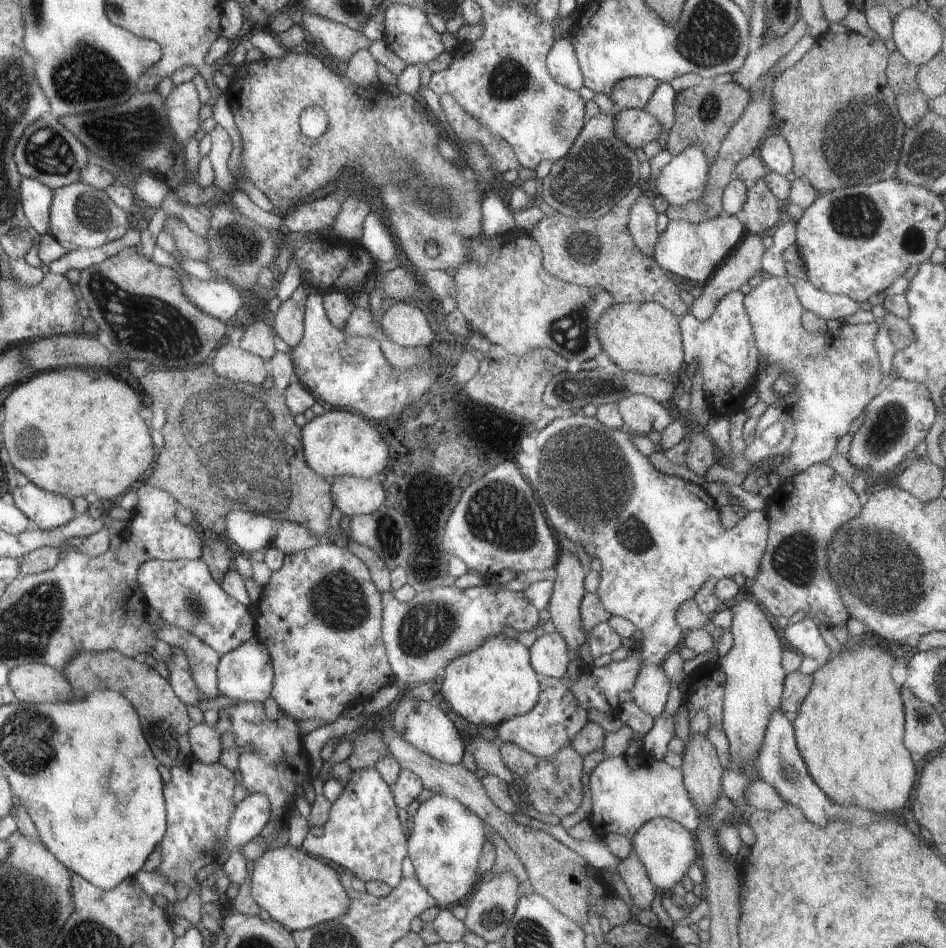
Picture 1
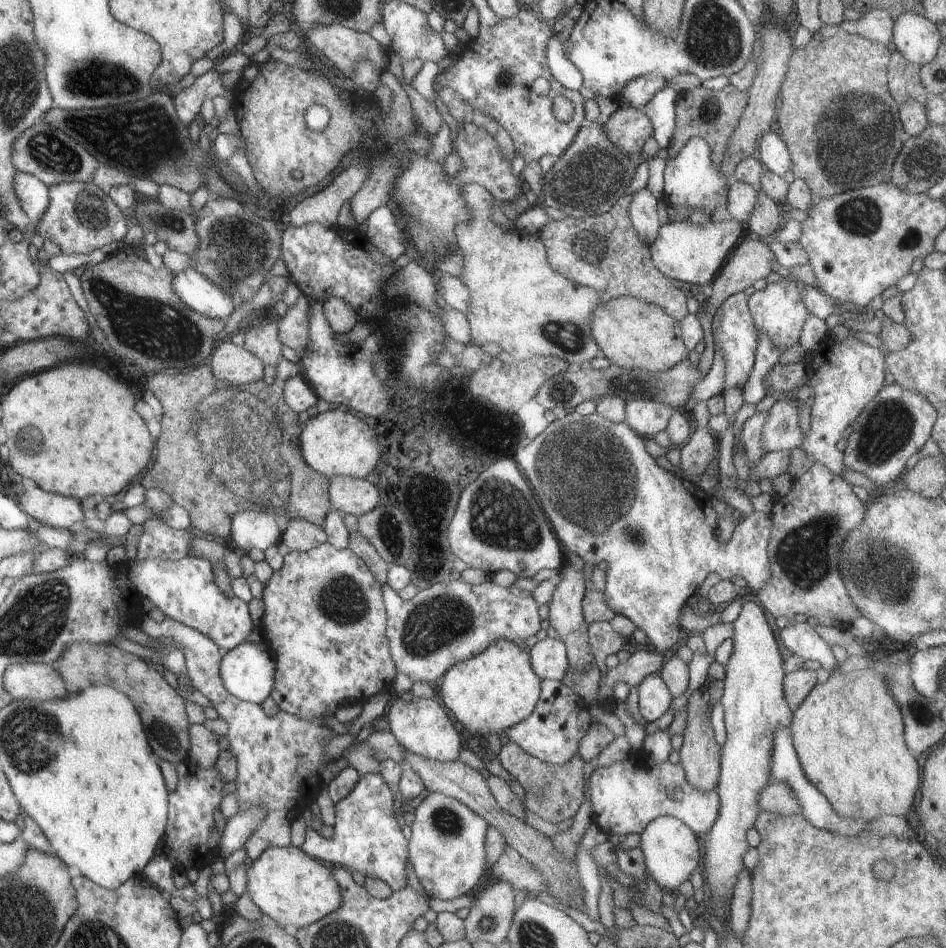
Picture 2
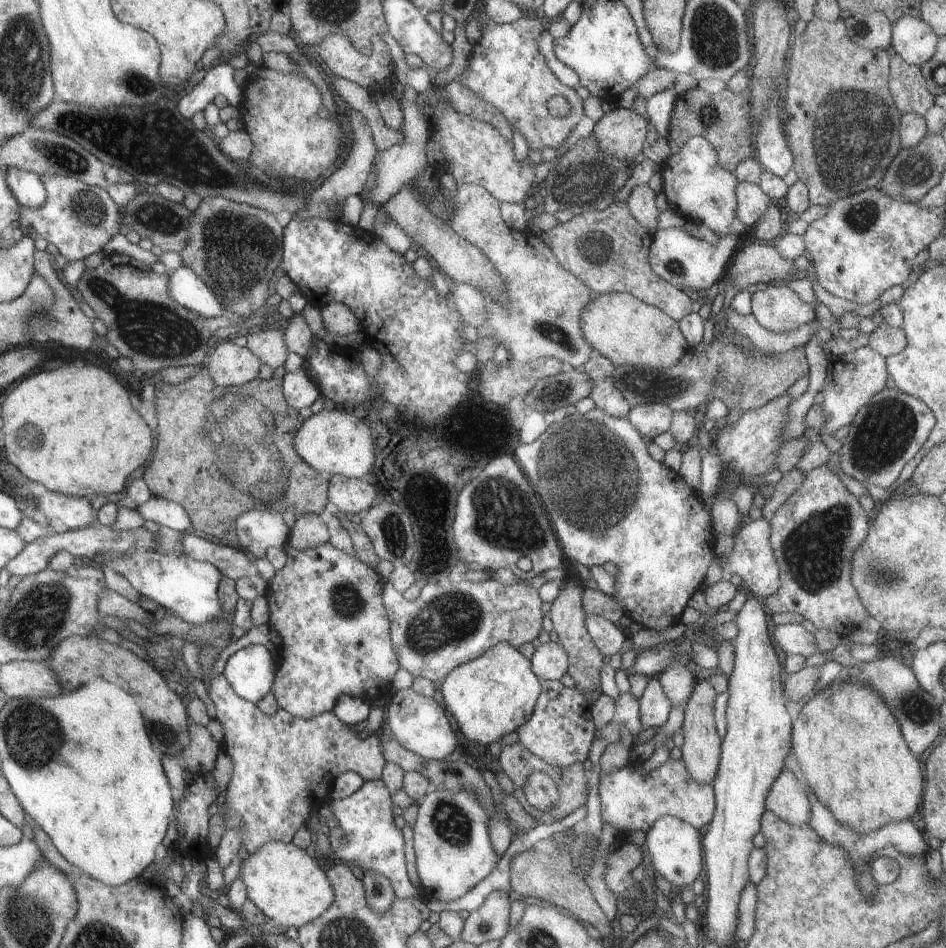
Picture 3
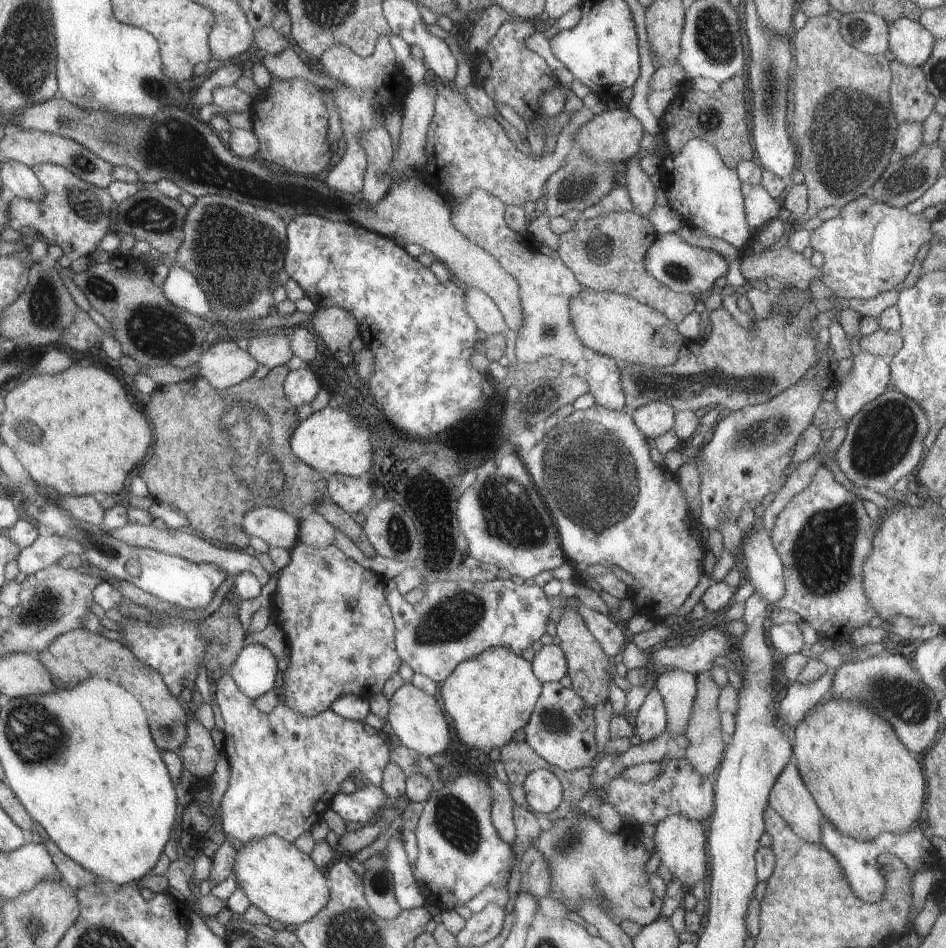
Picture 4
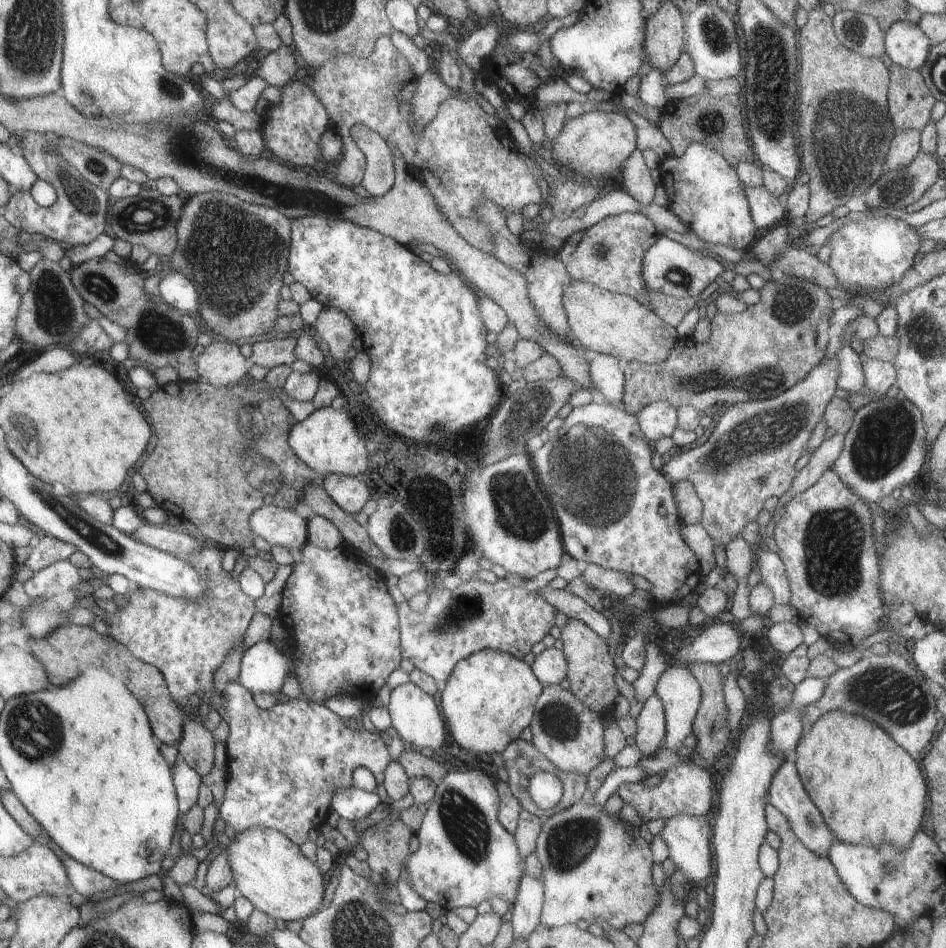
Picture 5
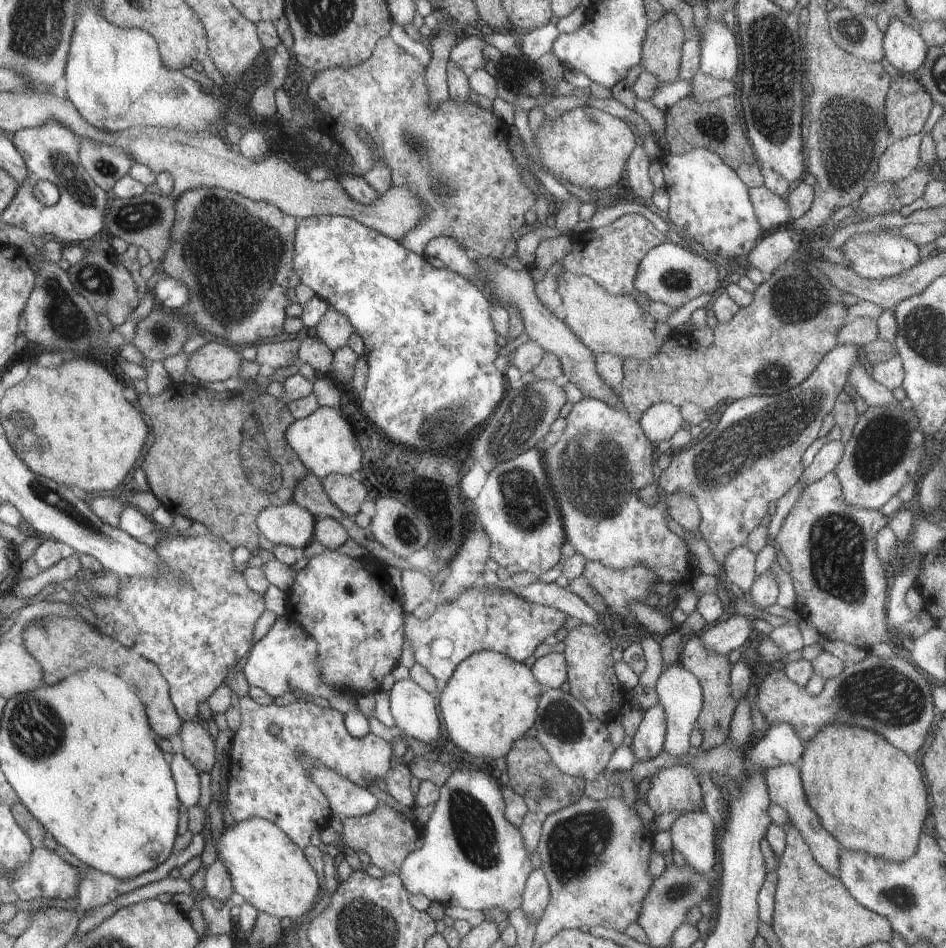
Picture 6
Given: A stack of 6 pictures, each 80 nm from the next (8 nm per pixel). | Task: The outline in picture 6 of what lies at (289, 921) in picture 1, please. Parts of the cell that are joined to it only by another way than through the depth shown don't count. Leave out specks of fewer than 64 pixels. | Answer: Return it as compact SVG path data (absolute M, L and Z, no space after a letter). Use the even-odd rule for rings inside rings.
M254 817L247 821L225 825L224 831L213 838L219 859L226 864L235 892L239 892L256 910L282 919L298 920L312 910L320 880L298 844L279 826L269 820Z

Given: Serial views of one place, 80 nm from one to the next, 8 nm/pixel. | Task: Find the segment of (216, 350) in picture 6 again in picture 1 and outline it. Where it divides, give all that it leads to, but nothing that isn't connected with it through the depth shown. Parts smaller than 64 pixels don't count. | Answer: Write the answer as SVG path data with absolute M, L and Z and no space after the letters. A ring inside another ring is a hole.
M224 342L218 349L212 365L217 375L232 382L261 385L266 378L264 360L242 347L234 348L230 342Z

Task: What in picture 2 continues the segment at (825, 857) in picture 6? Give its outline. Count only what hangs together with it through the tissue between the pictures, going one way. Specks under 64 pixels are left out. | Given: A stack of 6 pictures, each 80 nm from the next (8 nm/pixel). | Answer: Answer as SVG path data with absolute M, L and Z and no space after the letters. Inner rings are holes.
M771 781L759 795L759 806L762 811L781 816L801 813L798 798L786 782Z

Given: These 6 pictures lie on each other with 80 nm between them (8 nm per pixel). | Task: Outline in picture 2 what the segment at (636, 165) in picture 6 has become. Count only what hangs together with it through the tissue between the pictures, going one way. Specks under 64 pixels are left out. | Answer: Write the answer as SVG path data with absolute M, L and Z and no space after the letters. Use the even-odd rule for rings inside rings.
M646 187L633 194L629 216L640 239L649 246L657 238L661 223L657 214L658 200Z

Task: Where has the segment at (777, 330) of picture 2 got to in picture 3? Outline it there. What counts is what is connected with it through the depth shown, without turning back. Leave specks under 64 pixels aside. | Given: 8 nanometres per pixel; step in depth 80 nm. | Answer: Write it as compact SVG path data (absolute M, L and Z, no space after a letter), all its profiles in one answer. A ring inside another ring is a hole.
M787 285L752 294L751 308L760 326L778 334L788 334L817 318L814 305L804 302Z

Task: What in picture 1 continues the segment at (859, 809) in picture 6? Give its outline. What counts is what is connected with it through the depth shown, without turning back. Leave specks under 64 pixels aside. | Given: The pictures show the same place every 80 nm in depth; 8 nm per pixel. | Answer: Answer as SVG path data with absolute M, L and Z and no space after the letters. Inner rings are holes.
M851 641L848 648L843 648L840 656L832 656L823 664L820 669L813 672L813 685L810 692L806 695L806 698L802 701L796 718L792 720L793 727L795 728L795 741L796 746L801 754L801 759L804 760L806 768L812 777L812 780L816 782L820 790L824 791L824 794L828 798L843 807L860 807L864 811L870 811L877 815L889 815L890 812L902 810L908 802L910 802L910 792L913 788L916 788L918 779L918 770L914 766L916 758L910 756L911 752L904 746L903 738L905 731L905 706L901 697L901 690L898 689L894 683L894 680L890 678L890 669L896 664L894 656L888 652L881 650L878 645L875 647L863 645L861 641Z

